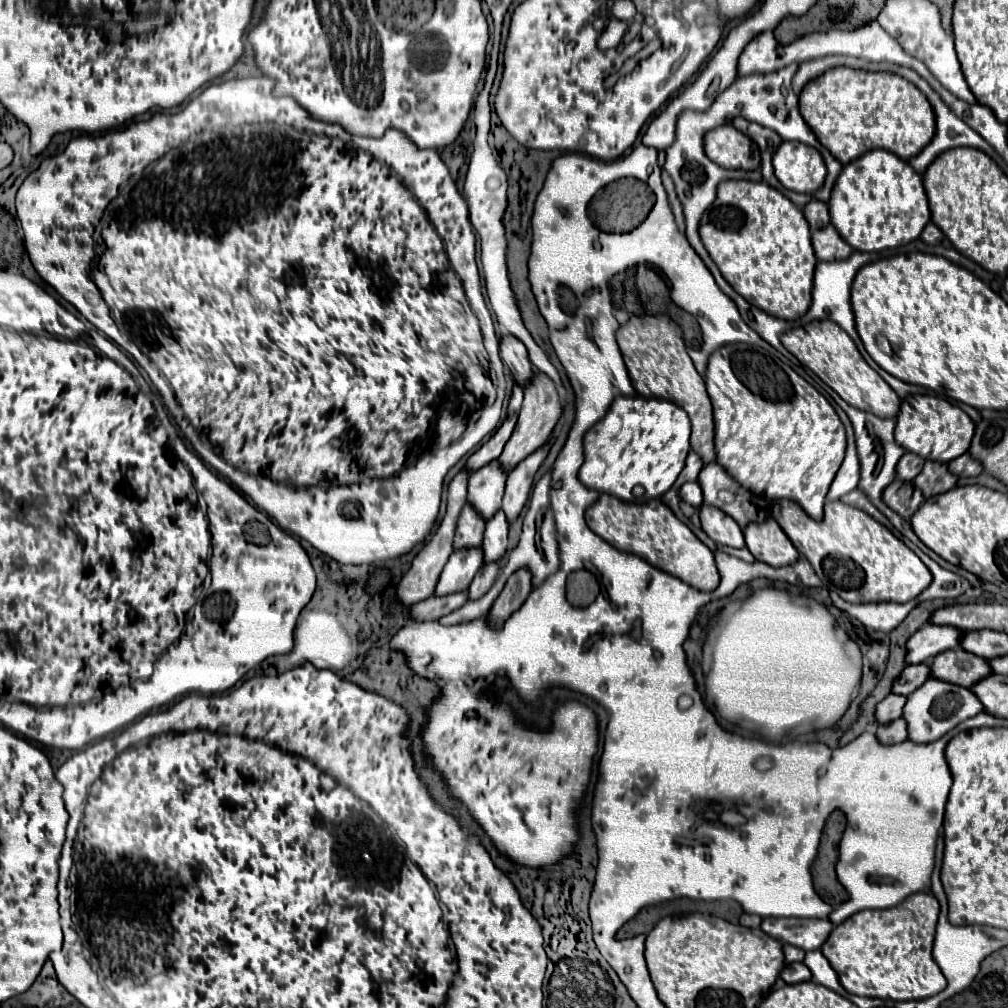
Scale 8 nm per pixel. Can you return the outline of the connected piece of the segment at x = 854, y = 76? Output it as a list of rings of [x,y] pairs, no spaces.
[[[847,66],[827,70],[803,88],[799,94],[799,110],[817,140],[841,164],[849,164],[875,148],[909,160],[935,134],[935,114],[929,100],[911,82],[891,72],[865,72]]]

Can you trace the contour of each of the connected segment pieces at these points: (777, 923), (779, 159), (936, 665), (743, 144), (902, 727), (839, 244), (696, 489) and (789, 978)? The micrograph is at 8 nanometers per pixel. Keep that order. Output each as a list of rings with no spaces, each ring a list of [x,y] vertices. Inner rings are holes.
[[[765,918],[761,930],[779,942],[791,946],[807,946],[807,950],[817,950],[829,938],[833,924],[829,920],[805,920],[805,918]]]
[[[783,142],[777,148],[773,156],[773,170],[785,188],[803,194],[819,190],[827,174],[821,154],[799,142]]]
[[[961,648],[941,652],[929,662],[931,678],[947,680],[949,684],[959,684],[963,688],[971,688],[979,680],[991,674],[991,668],[985,658],[973,656]]]
[[[731,124],[719,126],[715,130],[709,130],[703,136],[705,154],[709,160],[719,164],[721,168],[741,168],[749,170],[749,158],[753,152],[753,142],[737,132]]]
[[[903,718],[893,720],[891,724],[883,724],[875,730],[875,736],[879,738],[881,744],[899,744],[907,740],[907,724]]]
[[[827,226],[827,228],[813,232],[811,242],[813,242],[815,256],[819,260],[843,260],[853,252],[833,226]]]
[[[687,482],[687,484],[683,484],[681,490],[679,490],[679,498],[685,500],[687,504],[699,508],[699,506],[703,504],[703,492],[701,492],[701,486],[699,486],[697,482]]]
[[[793,962],[793,964],[785,964],[781,970],[781,978],[787,984],[797,984],[797,982],[807,982],[811,980],[811,972],[803,962]]]

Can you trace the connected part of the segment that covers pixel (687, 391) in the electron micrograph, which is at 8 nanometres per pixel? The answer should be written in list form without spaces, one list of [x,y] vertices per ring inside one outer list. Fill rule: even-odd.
[[[667,314],[631,316],[629,320],[631,322],[617,330],[617,344],[635,392],[645,398],[663,398],[681,406],[691,420],[691,450],[697,452],[703,462],[715,462],[711,400],[705,392],[703,378],[685,350],[681,328]]]

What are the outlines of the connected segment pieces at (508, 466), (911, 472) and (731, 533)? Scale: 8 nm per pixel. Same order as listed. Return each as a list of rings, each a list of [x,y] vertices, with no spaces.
[[[537,374],[535,380],[531,380],[529,388],[525,388],[525,400],[523,400],[521,414],[519,414],[519,420],[517,420],[517,426],[511,438],[505,444],[503,454],[497,458],[499,466],[505,468],[505,472],[509,474],[521,460],[525,460],[525,456],[529,456],[539,446],[543,446],[549,440],[551,430],[555,428],[559,416],[561,416],[561,404],[559,404],[559,394],[555,390],[555,384],[545,374]]]
[[[911,452],[903,454],[903,458],[897,464],[897,478],[907,480],[907,482],[915,480],[915,476],[923,470],[923,464],[925,464],[923,458],[919,458],[919,456],[911,454]]]
[[[703,504],[699,510],[699,518],[701,518],[703,532],[713,542],[731,546],[731,548],[745,548],[745,540],[743,540],[743,532],[741,532],[739,524],[725,512],[721,512],[719,508]]]

